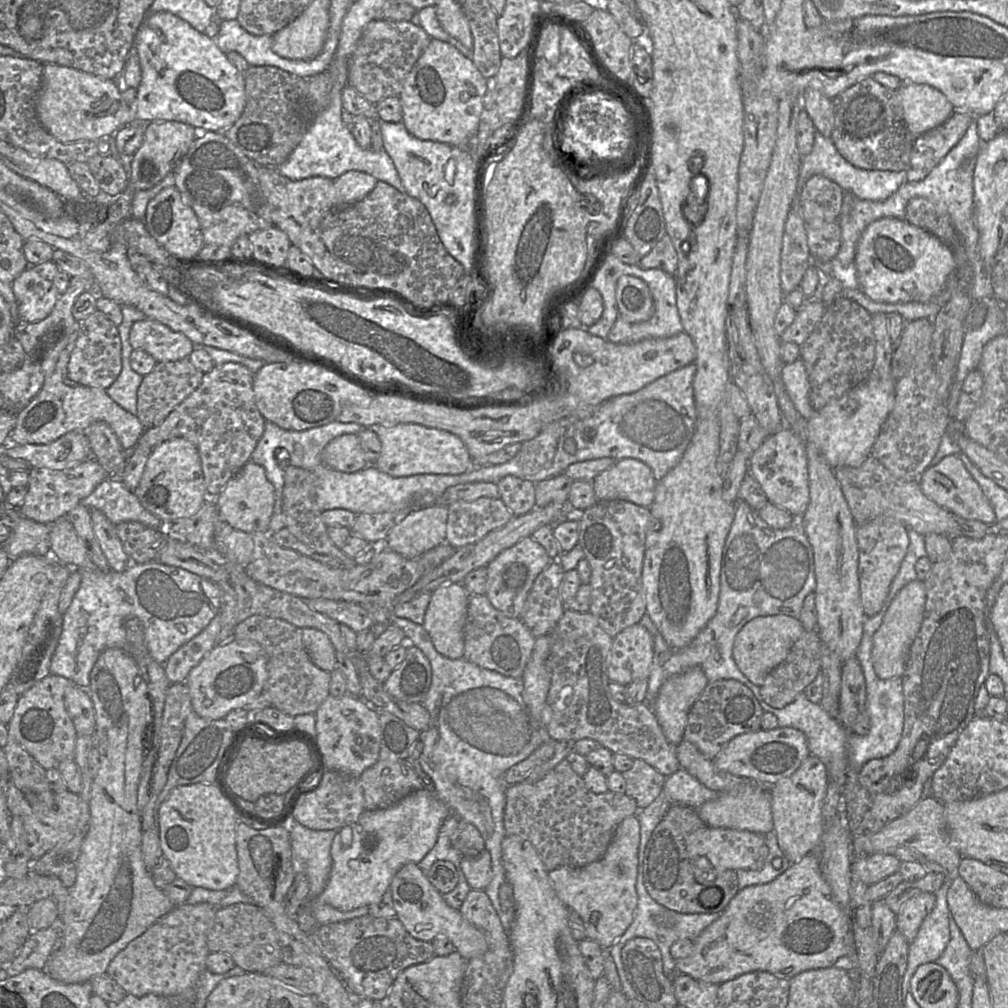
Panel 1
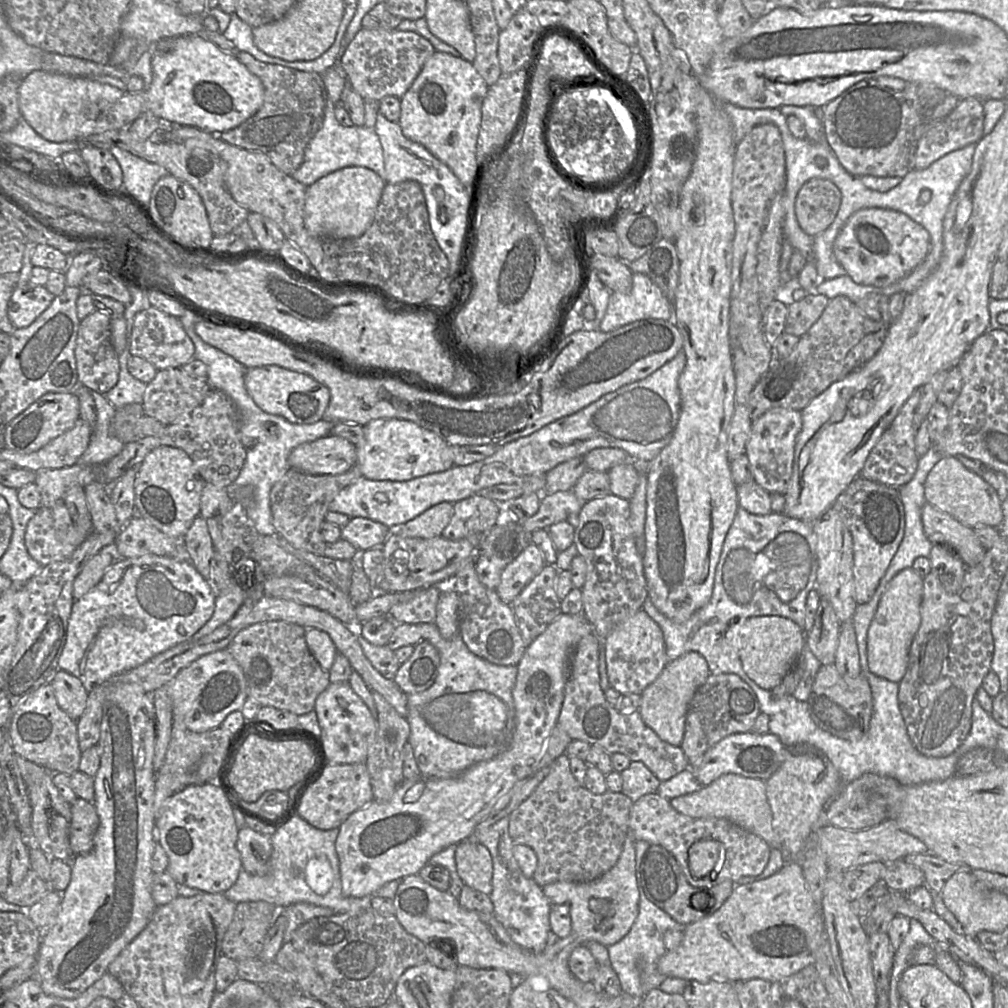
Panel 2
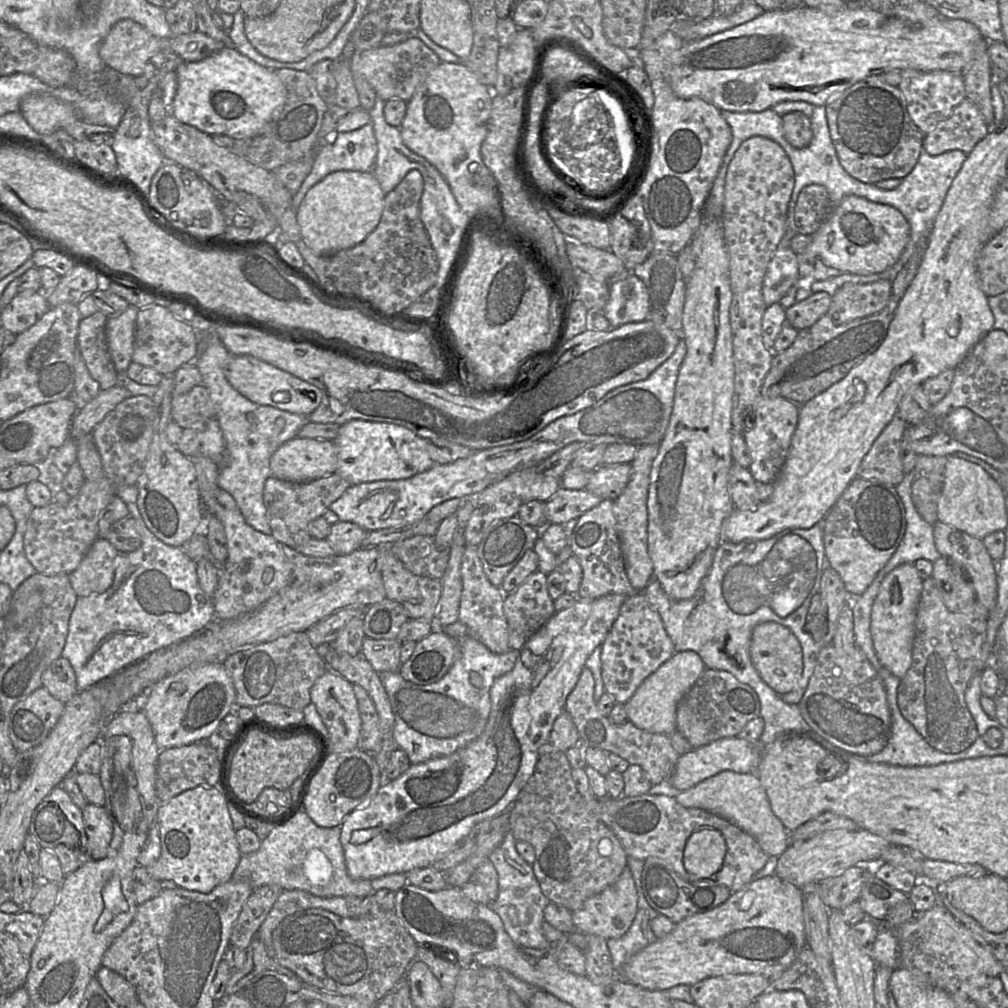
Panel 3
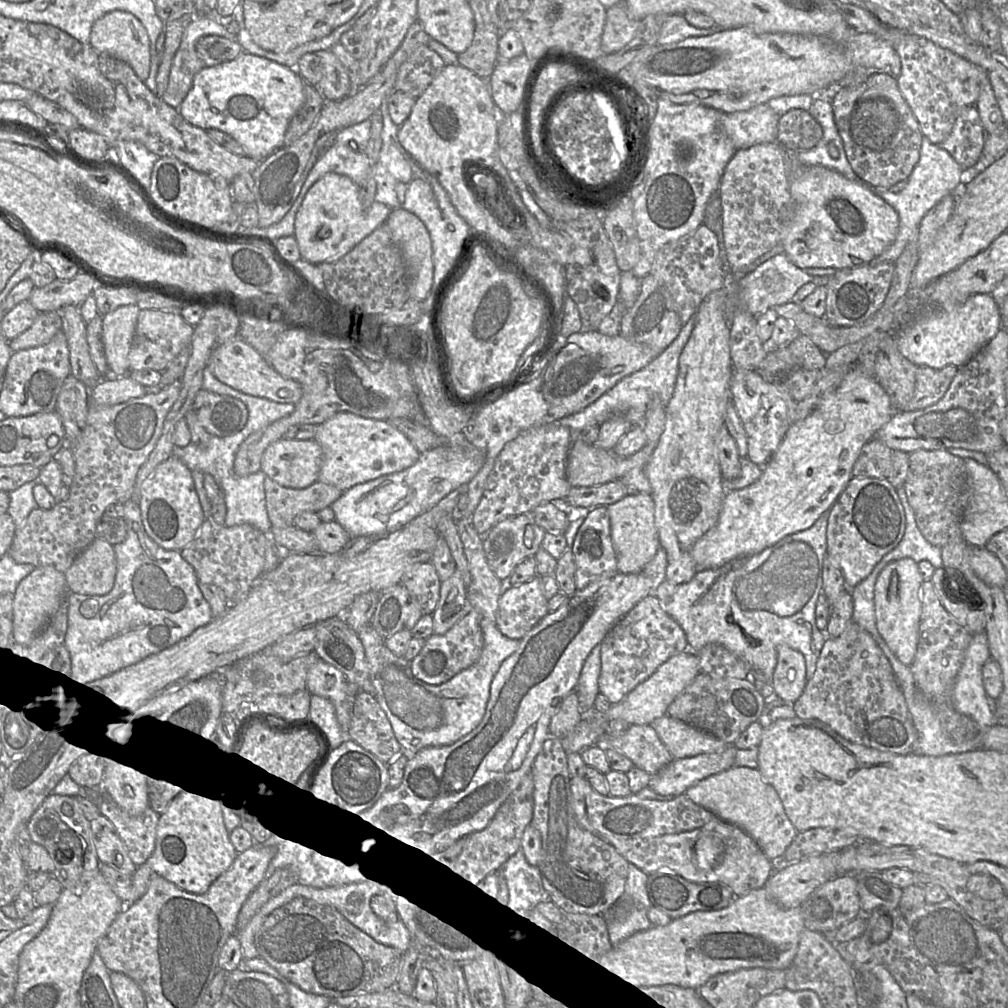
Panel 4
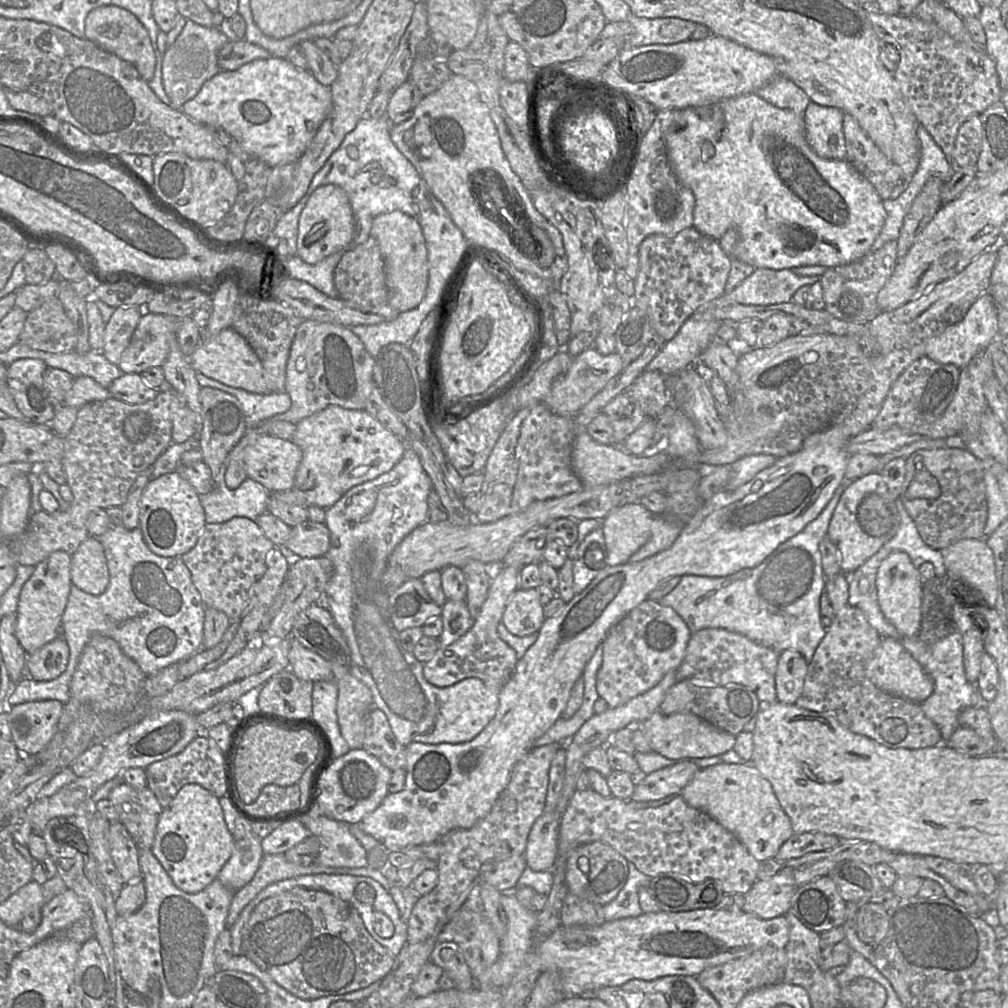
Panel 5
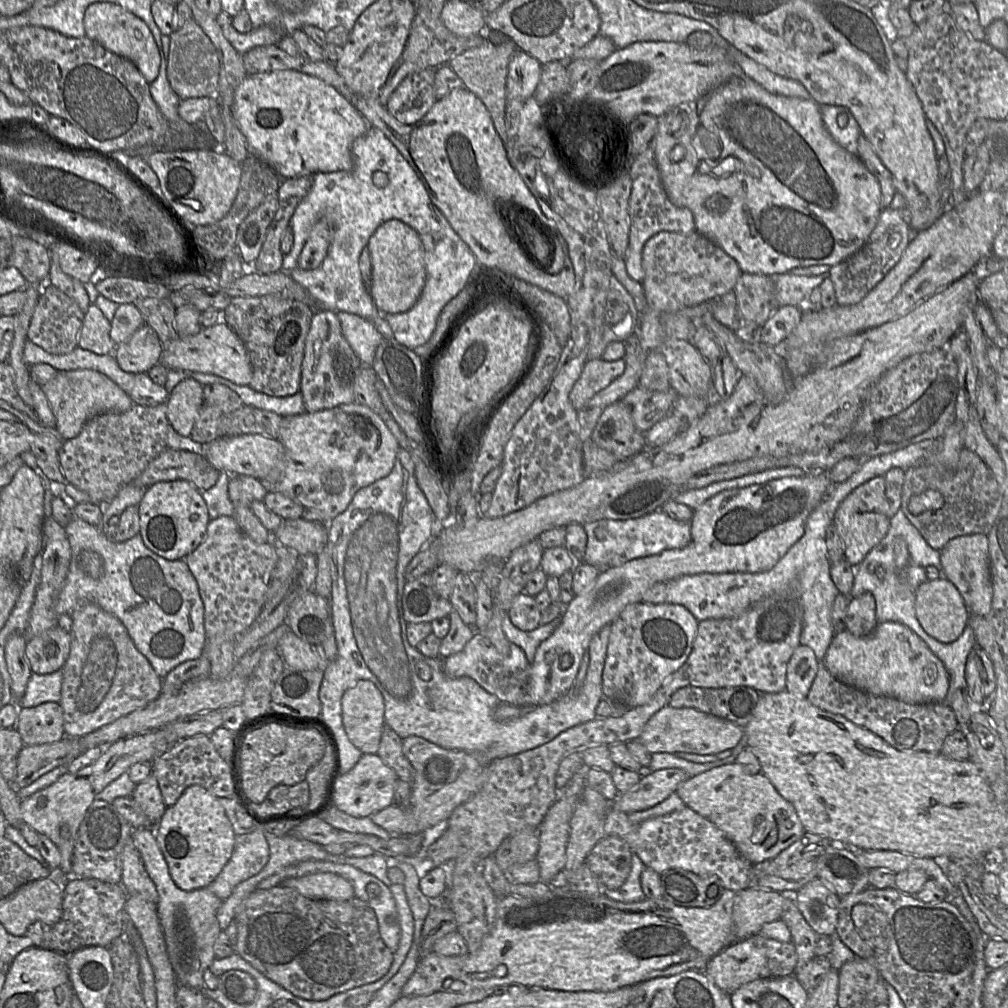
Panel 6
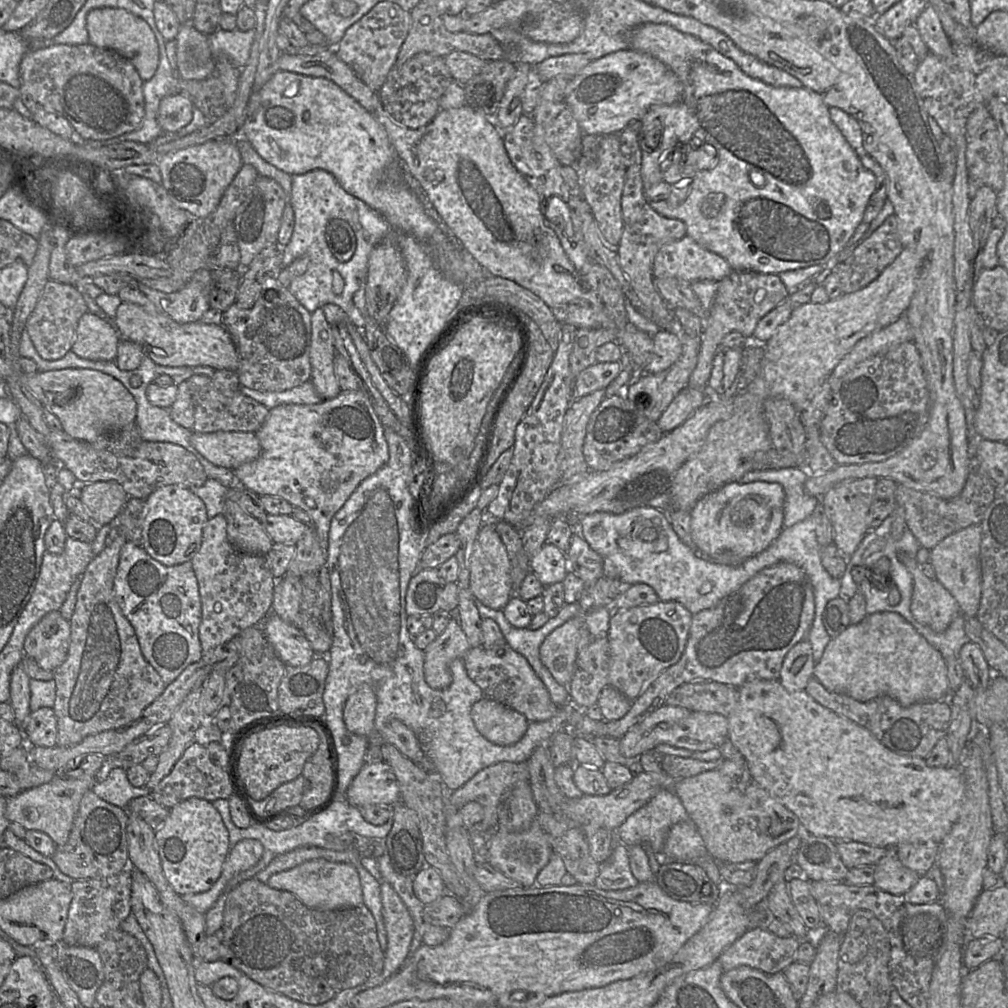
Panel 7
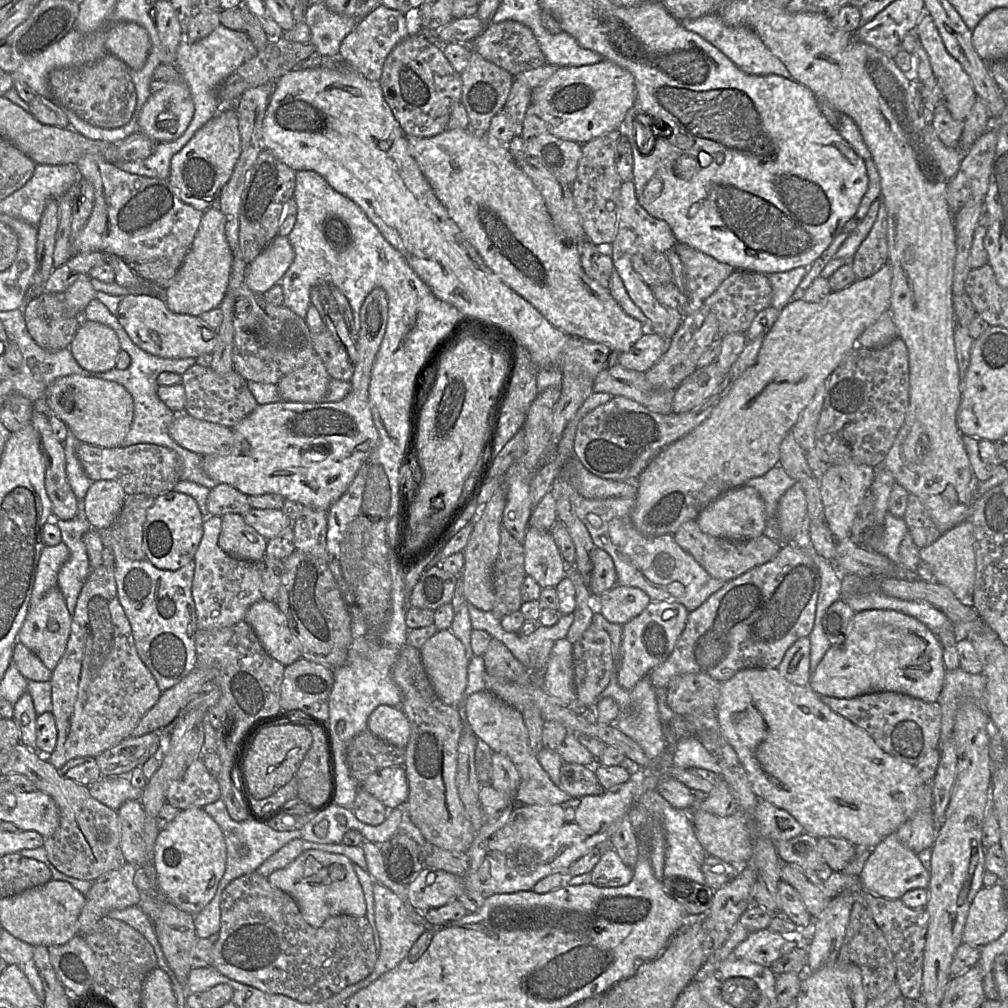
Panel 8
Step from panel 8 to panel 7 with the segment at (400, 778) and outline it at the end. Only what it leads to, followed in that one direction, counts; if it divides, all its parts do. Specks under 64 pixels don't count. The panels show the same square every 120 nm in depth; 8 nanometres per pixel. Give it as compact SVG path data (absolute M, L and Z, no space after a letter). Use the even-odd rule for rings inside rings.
M385 761L364 764L348 787L344 799L358 808L367 805L392 807L401 802L400 788L393 769Z

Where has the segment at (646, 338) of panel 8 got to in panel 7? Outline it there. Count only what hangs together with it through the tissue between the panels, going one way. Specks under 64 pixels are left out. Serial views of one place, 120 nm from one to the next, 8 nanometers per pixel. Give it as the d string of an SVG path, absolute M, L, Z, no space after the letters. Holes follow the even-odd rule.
M660 330L653 338L653 352L644 373L658 373L673 365L682 353L679 338L672 332Z

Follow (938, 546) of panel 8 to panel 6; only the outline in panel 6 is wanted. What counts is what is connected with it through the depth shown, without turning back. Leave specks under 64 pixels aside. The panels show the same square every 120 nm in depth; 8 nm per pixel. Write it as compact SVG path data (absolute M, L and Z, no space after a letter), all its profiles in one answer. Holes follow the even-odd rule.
M976 533L951 539L940 550L940 562L943 576L957 588L969 613L986 616L993 597L987 535Z

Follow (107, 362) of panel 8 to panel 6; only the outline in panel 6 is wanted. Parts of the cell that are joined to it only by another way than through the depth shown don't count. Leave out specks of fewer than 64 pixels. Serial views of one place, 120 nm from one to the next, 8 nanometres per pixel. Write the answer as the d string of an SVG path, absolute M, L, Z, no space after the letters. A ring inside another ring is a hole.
M91 303L84 315L78 346L98 355L113 354L116 345L110 337L110 330L111 321Z

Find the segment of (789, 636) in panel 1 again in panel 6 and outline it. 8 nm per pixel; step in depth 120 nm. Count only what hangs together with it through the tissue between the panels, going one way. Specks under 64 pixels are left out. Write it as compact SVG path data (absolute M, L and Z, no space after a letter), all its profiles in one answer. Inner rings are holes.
M798 645L787 664L785 691L806 697L817 673L818 664L818 659L808 646Z

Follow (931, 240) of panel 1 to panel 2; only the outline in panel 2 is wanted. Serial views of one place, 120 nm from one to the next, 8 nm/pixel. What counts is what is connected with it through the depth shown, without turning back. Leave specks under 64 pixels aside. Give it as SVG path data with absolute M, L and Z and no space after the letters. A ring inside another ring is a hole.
M881 208L855 212L845 223L834 244L834 255L846 274L857 284L886 287L913 271L930 250L926 229L905 214Z

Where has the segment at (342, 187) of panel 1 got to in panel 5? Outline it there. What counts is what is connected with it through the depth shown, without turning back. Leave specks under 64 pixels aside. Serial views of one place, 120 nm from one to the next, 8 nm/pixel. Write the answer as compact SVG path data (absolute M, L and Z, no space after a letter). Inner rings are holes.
M336 184L318 187L309 197L298 224L297 256L308 264L316 264L338 251L346 251L353 243L355 213L345 190Z

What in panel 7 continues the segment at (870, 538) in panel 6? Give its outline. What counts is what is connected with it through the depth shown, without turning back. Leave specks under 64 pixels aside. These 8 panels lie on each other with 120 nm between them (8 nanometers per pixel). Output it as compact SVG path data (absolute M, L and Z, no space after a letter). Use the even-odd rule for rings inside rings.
M867 477L843 482L821 497L825 512L834 530L834 544L846 557L850 557L868 533L868 515L878 478Z

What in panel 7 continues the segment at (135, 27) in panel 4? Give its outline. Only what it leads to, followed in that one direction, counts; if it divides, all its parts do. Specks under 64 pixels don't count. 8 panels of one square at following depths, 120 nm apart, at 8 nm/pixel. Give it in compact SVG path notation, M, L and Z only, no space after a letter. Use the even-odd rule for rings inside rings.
M103 7L92 9L86 17L89 43L115 50L127 58L137 70L140 78L150 80L159 65L159 47L155 34L149 24L123 8Z

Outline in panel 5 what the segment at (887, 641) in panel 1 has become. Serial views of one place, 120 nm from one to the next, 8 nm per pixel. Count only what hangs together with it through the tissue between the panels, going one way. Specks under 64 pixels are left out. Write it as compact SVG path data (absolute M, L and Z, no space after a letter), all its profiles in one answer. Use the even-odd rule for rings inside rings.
M894 551L880 564L876 579L879 606L887 621L903 636L918 635L920 630L923 584L919 569L904 552Z

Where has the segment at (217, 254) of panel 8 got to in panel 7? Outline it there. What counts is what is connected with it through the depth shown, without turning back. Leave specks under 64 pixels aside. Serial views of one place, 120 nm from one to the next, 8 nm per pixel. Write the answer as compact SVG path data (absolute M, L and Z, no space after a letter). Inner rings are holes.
M204 267L197 270L190 281L177 292L169 294L170 305L168 315L177 323L191 323L200 321L204 313L209 310L209 293L212 289L212 269L218 267Z

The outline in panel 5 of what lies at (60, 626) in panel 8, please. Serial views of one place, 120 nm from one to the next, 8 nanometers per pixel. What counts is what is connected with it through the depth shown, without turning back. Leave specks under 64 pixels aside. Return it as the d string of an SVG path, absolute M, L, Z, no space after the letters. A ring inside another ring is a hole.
M62 636L56 637L26 657L26 672L36 681L49 681L60 676L69 660L69 647Z

